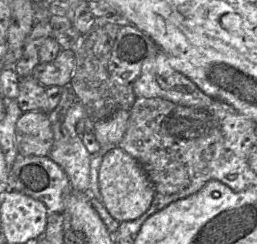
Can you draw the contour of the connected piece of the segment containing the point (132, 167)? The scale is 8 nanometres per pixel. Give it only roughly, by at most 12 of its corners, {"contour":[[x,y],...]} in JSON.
{"contour":[[103,147],[102,203],[118,222],[151,205],[155,189],[120,147]]}

